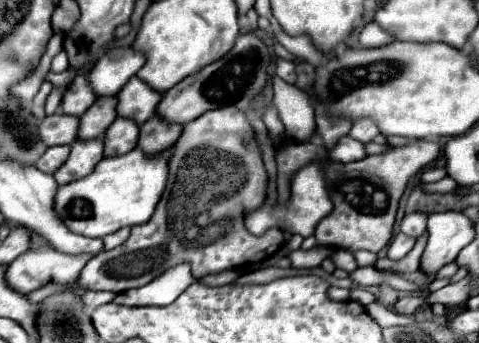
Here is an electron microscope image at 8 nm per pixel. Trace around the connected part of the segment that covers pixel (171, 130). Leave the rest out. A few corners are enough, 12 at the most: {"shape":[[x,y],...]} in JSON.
{"shape":[[155,115],[141,125],[137,147],[147,155],[169,149],[181,135]]}

